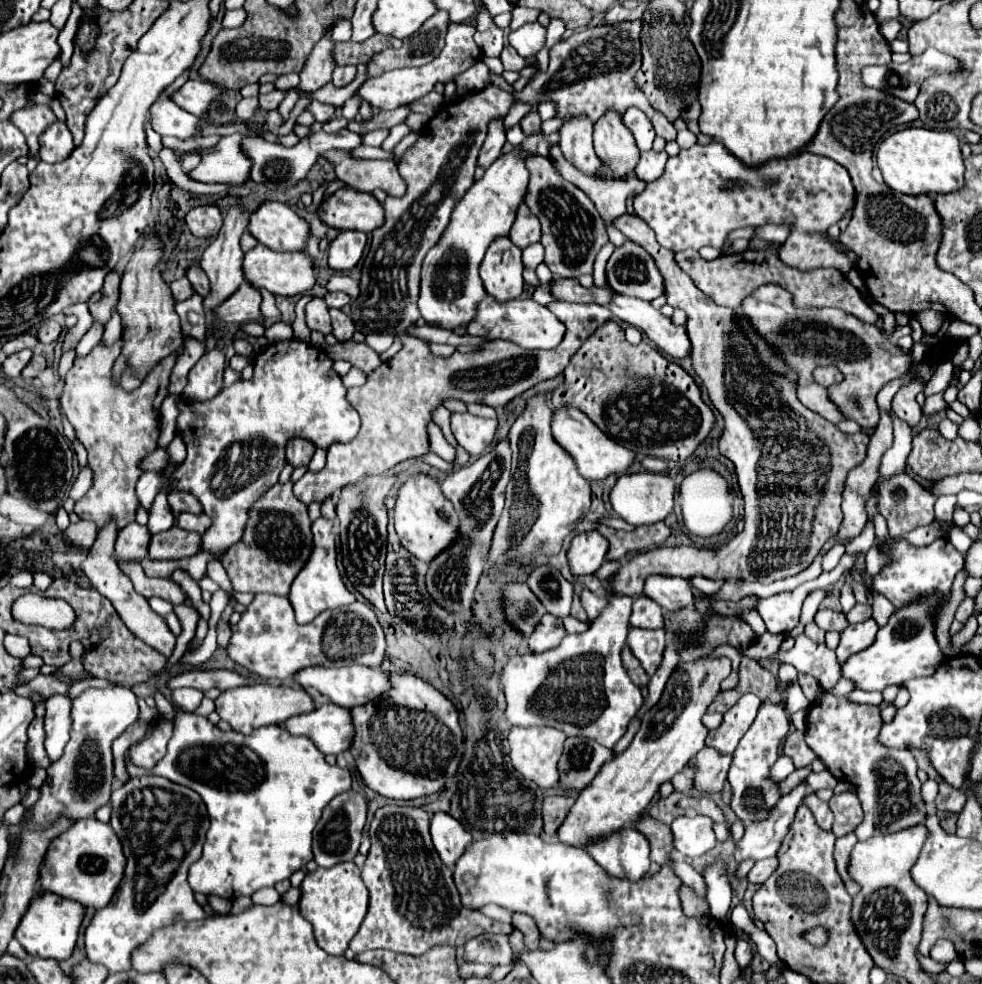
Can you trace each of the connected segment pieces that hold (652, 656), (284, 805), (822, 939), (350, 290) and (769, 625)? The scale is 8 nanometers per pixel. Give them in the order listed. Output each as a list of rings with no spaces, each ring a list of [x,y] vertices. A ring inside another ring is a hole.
[[[632,628],[628,632],[628,646],[632,654],[640,660],[648,676],[652,676],[662,662],[662,652],[666,646],[664,634],[666,634],[664,630],[644,630],[644,628]]]
[[[178,688],[172,692],[172,700],[182,708],[182,714],[174,718],[174,734],[168,742],[166,756],[152,770],[136,768],[126,764],[130,776],[164,776],[176,784],[194,788],[210,814],[210,830],[206,836],[204,852],[198,862],[190,866],[188,882],[194,892],[204,896],[220,898],[240,898],[252,896],[256,890],[274,886],[280,880],[290,878],[296,870],[304,868],[312,860],[312,830],[318,824],[326,804],[352,788],[350,770],[330,766],[324,754],[306,736],[292,736],[284,726],[272,724],[256,728],[250,736],[238,732],[222,732],[218,726],[210,724],[208,718],[196,716],[192,710],[202,702],[204,694],[194,688]]]
[[[818,926],[818,928],[810,928],[810,930],[802,932],[802,938],[808,940],[810,944],[814,944],[814,946],[822,946],[828,940],[828,932],[826,932],[826,928]]]
[[[334,274],[334,276],[328,280],[326,288],[328,288],[328,292],[338,292],[338,290],[342,290],[342,292],[346,292],[346,294],[352,296],[352,298],[356,298],[358,292],[360,292],[360,290],[358,290],[358,282],[352,280],[352,278],[346,276],[346,274]]]
[[[838,568],[832,572],[822,572],[816,580],[806,582],[798,586],[792,592],[780,592],[772,598],[764,598],[758,602],[756,610],[764,618],[766,628],[771,633],[791,632],[792,628],[798,626],[800,620],[800,610],[804,598],[816,590],[816,588],[826,588],[830,584],[836,584],[840,578]]]

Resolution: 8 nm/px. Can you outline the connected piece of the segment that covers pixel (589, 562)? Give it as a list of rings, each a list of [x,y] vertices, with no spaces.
[[[598,530],[580,532],[572,540],[572,546],[568,550],[568,562],[572,566],[572,572],[576,576],[594,574],[606,560],[606,552],[608,540]]]

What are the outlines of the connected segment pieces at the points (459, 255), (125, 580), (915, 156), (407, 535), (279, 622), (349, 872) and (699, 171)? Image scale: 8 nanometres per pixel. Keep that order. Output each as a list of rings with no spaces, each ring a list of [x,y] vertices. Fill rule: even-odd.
[[[516,146],[512,152],[506,152],[494,160],[494,164],[486,170],[486,174],[474,182],[462,200],[454,206],[450,224],[442,234],[442,240],[426,254],[422,266],[422,286],[420,286],[420,312],[422,318],[430,324],[438,324],[442,328],[456,328],[460,324],[468,324],[476,316],[478,302],[486,296],[482,278],[478,276],[480,262],[484,258],[486,248],[498,236],[508,236],[514,220],[518,204],[522,204],[530,172],[526,168],[526,160],[534,156],[532,152]]]
[[[108,524],[106,528],[102,528],[98,532],[98,538],[96,538],[96,542],[94,542],[88,558],[82,562],[82,570],[90,578],[90,582],[94,584],[94,588],[98,592],[102,592],[114,604],[118,616],[122,616],[122,622],[128,626],[128,630],[134,636],[138,636],[142,642],[150,644],[160,654],[164,654],[166,658],[170,658],[172,652],[174,652],[174,646],[176,646],[176,636],[170,632],[166,620],[150,608],[148,600],[134,590],[130,578],[120,570],[118,562],[112,558],[112,554],[114,554],[114,542],[116,542],[116,528],[114,528],[114,524]]]
[[[904,128],[888,136],[876,152],[878,168],[890,186],[902,194],[942,194],[954,192],[964,184],[964,160],[960,140],[954,132],[938,132],[926,128]]]
[[[416,474],[410,476],[406,484],[400,486],[398,494],[396,494],[396,516],[394,516],[394,526],[396,532],[400,536],[402,546],[416,558],[430,562],[434,560],[434,556],[438,556],[438,552],[442,552],[442,548],[450,548],[450,544],[454,544],[454,540],[458,540],[458,526],[460,526],[460,518],[454,512],[454,506],[450,504],[450,500],[446,500],[442,496],[440,484],[424,474]]]
[[[256,594],[240,622],[232,626],[228,656],[260,678],[286,680],[308,666],[380,666],[386,656],[386,638],[374,608],[362,600],[326,610],[308,624],[298,624],[288,598]]]
[[[342,862],[334,868],[316,868],[312,874],[306,874],[302,882],[302,898],[300,898],[300,912],[302,916],[314,926],[314,938],[318,946],[328,952],[330,956],[342,956],[352,940],[352,936],[358,932],[364,916],[368,910],[368,892],[360,876],[360,868],[354,862]]]
[[[718,142],[710,144],[696,144],[690,150],[680,150],[678,156],[668,158],[666,170],[660,176],[660,180],[652,182],[646,186],[646,190],[636,196],[634,200],[634,210],[636,214],[656,232],[656,240],[674,252],[680,250],[700,250],[702,246],[712,246],[722,250],[723,254],[733,254],[730,247],[724,248],[726,236],[730,230],[736,230],[740,226],[762,226],[766,222],[772,224],[788,224],[790,226],[790,236],[786,242],[780,246],[780,258],[798,270],[810,270],[818,266],[834,266],[842,270],[844,274],[850,270],[850,260],[848,256],[840,252],[832,252],[832,244],[826,240],[824,232],[840,222],[848,210],[852,210],[856,204],[856,190],[850,180],[850,174],[846,168],[842,168],[838,162],[810,154],[810,152],[800,152],[794,156],[786,156],[782,160],[772,160],[770,164],[762,164],[762,168],[746,168],[736,156],[730,156],[726,148]]]

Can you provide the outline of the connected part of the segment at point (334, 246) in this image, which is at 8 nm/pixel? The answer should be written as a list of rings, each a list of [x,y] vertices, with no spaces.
[[[340,232],[330,242],[330,256],[328,264],[332,270],[352,270],[358,260],[362,258],[366,246],[366,234],[364,232]]]

